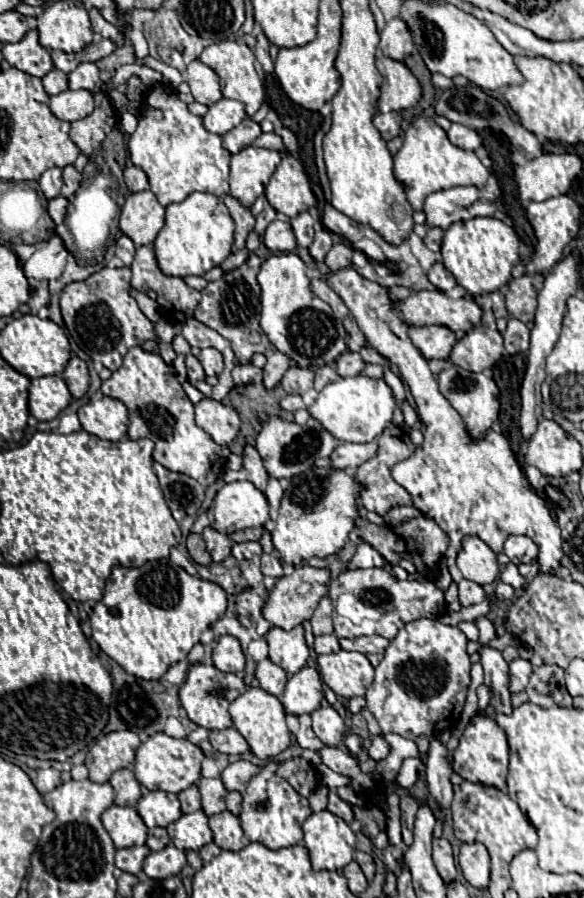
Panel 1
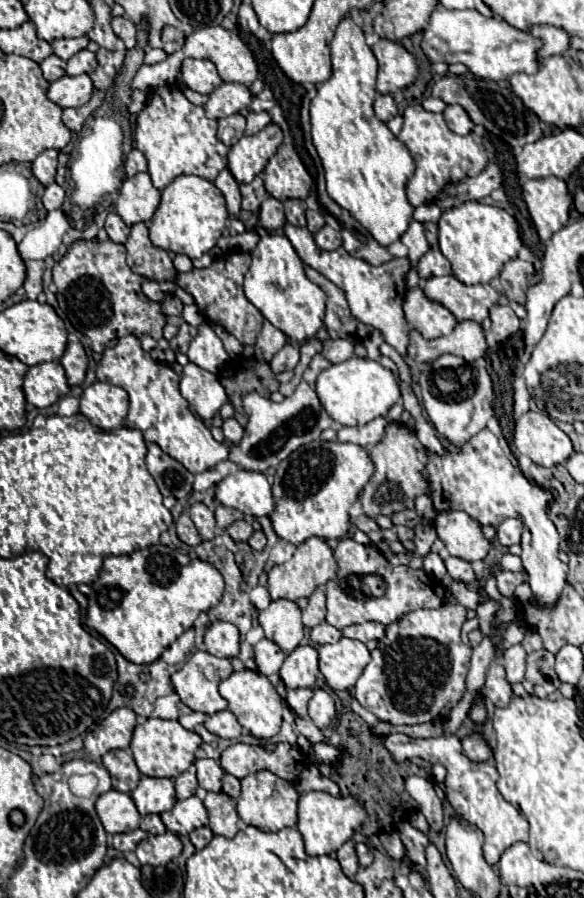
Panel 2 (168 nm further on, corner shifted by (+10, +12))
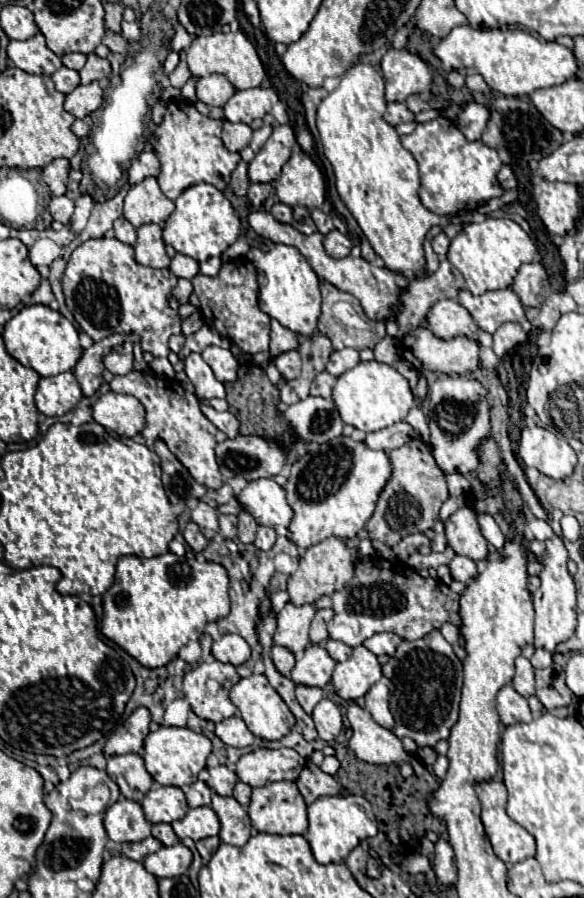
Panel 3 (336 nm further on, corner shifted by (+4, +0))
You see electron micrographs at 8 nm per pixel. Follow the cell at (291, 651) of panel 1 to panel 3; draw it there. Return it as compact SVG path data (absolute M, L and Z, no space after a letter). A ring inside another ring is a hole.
M288 602L278 612L274 644L288 648L292 654L304 652L304 648L308 644L308 628L310 628L314 614L316 614L316 610L312 604L304 604L298 608L292 602Z

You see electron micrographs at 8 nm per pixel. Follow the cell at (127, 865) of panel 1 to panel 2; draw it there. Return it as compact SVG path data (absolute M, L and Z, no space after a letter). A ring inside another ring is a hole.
M140 828L134 830L134 832L126 832L126 834L116 834L114 840L112 840L112 846L118 850L118 852L132 852L140 840L148 838L146 832L142 832Z

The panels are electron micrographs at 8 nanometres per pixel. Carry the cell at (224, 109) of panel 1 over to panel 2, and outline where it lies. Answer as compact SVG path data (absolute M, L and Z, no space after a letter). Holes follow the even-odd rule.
M232 82L232 84L222 84L218 86L210 96L208 96L208 104L204 106L208 118L226 118L232 116L244 108L250 106L252 102L252 92L248 86L240 84L240 82Z

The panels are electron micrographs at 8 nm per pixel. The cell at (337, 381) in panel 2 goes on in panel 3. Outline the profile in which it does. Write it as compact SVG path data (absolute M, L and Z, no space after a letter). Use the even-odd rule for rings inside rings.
M376 360L360 362L352 370L344 372L332 388L332 398L342 422L362 432L376 432L396 422L402 422L408 410L414 406L414 396L410 392L408 380L400 376L392 366L380 364Z

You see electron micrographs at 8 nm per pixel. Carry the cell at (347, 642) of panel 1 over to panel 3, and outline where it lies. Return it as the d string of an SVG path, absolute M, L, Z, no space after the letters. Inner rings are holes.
M380 632L380 634L374 634L372 638L368 638L364 642L364 646L368 650L372 650L376 656L380 656L380 654L388 654L390 656L400 642L402 642L402 638L398 638L396 634L392 634L392 632Z

